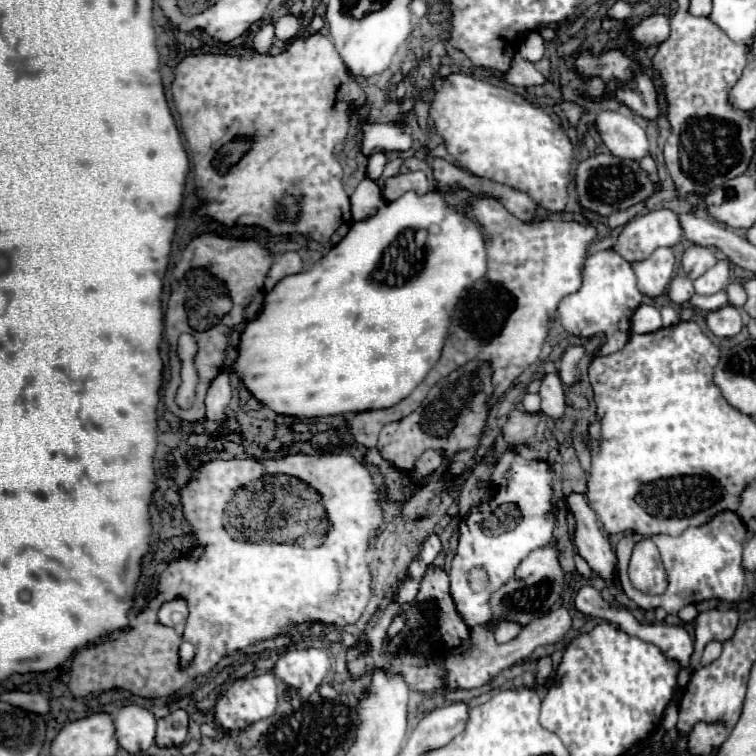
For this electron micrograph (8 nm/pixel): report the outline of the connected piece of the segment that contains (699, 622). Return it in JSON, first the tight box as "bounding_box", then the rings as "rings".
{"bounding_box":[689,610,739,672],"rings":[[[707,610],[701,612],[695,620],[695,648],[689,660],[689,672],[693,672],[699,666],[701,652],[707,642],[717,640],[725,642],[733,638],[735,628],[739,624],[739,612],[737,610]]]}

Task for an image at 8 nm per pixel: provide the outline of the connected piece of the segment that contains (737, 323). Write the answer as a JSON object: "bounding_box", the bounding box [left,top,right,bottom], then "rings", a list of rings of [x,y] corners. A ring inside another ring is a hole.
{"bounding_box":[705,304,743,338],"rings":[[[727,304],[719,310],[707,312],[705,322],[711,328],[711,332],[719,338],[731,338],[731,336],[739,334],[741,328],[743,328],[743,318],[741,318],[739,310],[731,304]]]}

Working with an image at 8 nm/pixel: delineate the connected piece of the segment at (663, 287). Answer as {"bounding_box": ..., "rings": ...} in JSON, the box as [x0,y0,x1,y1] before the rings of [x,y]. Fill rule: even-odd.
{"bounding_box":[631,248,675,300],"rings":[[[657,248],[643,264],[631,264],[637,274],[637,288],[643,296],[655,300],[669,288],[675,268],[675,256],[671,248]]]}

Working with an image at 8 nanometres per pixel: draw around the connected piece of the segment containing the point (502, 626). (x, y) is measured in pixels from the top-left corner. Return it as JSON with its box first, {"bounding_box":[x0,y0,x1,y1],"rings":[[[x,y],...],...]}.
{"bounding_box":[495,620,523,644],"rings":[[[495,620],[495,640],[499,644],[513,640],[519,632],[523,630],[523,626],[519,626],[517,622],[507,622],[507,620]]]}

